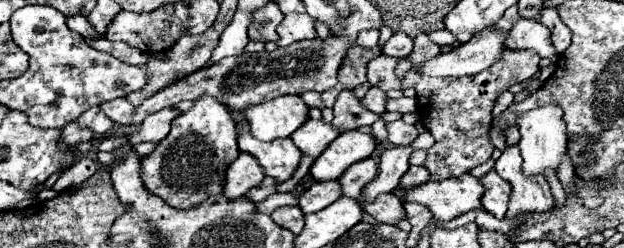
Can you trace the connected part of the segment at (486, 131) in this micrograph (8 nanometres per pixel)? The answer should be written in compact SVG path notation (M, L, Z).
M422 32L414 38L414 50L410 54L412 68L404 78L394 76L394 68L398 64L396 58L378 56L368 62L368 82L380 90L392 90L392 88L416 88L418 96L418 114L420 122L424 122L426 130L436 138L436 144L428 150L426 168L430 170L430 180L444 180L452 176L462 176L476 168L478 164L484 164L490 160L494 146L490 142L490 128L492 128L492 108L496 98L508 90L514 84L520 84L528 78L532 78L538 72L540 56L534 50L506 50L502 52L502 60L498 64L492 64L490 68L474 74L474 76L462 76L462 78L430 78L416 72L416 68L440 54L440 46L428 40L428 34Z

